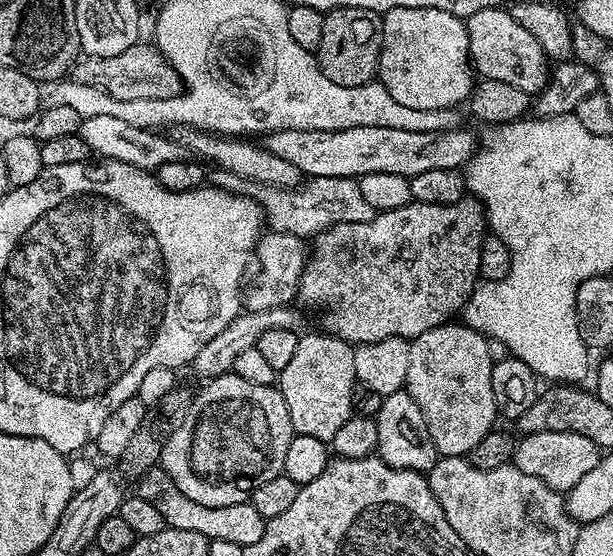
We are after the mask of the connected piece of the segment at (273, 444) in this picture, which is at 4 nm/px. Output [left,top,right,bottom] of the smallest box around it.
[162,372,295,508]

